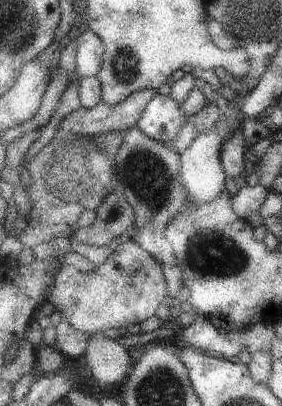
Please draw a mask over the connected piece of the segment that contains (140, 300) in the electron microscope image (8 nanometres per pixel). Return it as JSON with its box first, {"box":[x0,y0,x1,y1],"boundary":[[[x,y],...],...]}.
{"box":[50,239,170,335],"boundary":[[[132,239],[117,246],[107,263],[90,273],[64,264],[56,275],[54,301],[50,301],[54,309],[61,311],[62,317],[73,329],[89,335],[109,329],[123,332],[129,325],[139,326],[155,316],[161,306],[170,304],[162,266]]]}

